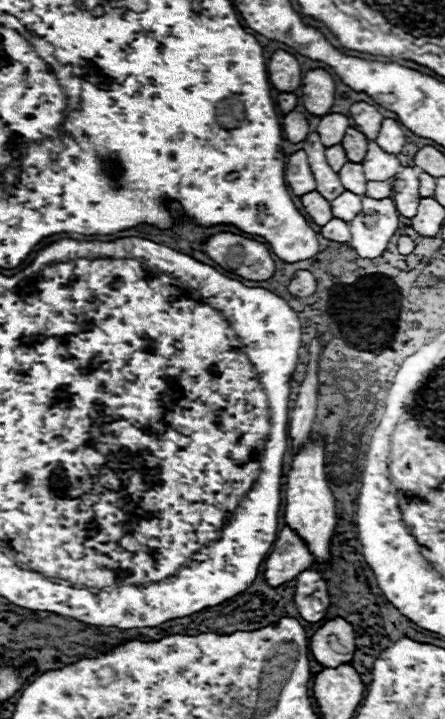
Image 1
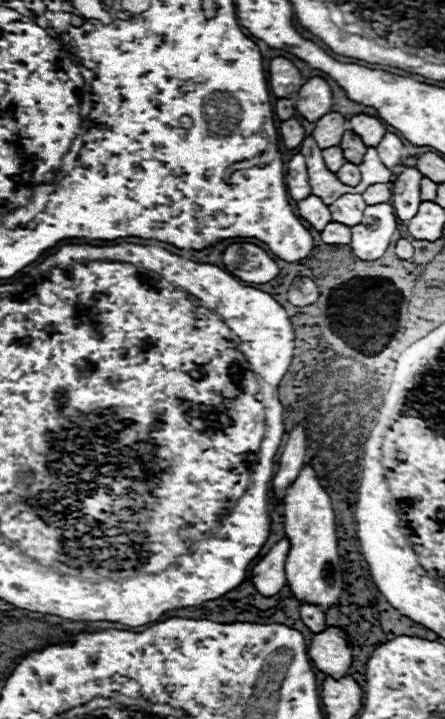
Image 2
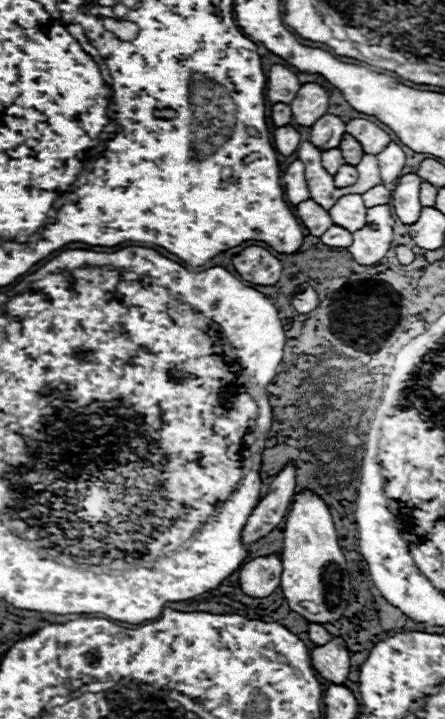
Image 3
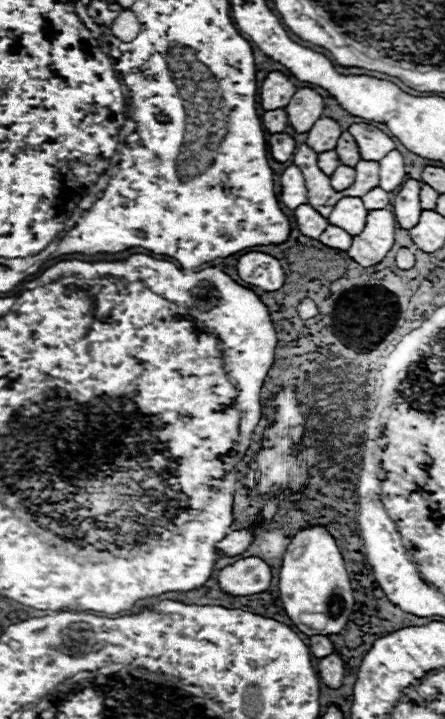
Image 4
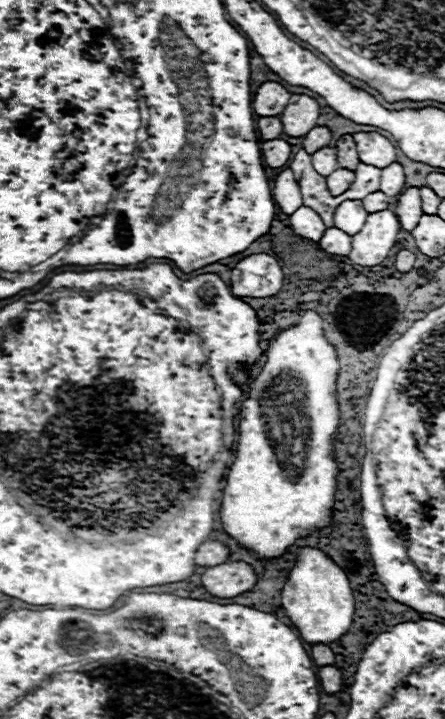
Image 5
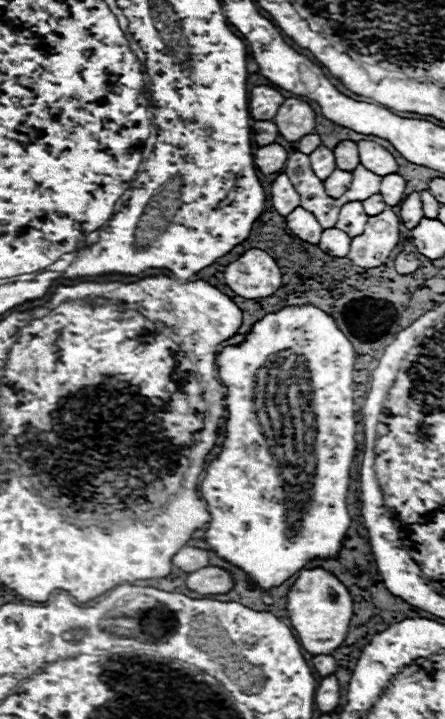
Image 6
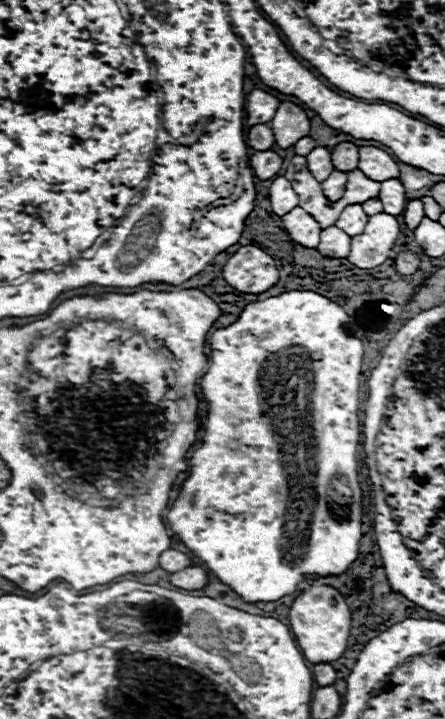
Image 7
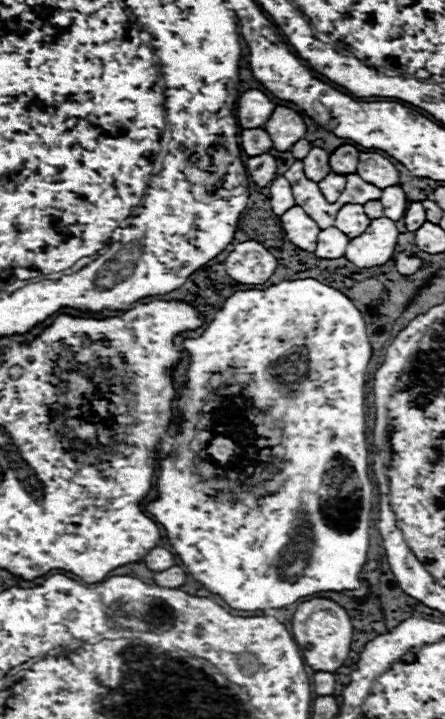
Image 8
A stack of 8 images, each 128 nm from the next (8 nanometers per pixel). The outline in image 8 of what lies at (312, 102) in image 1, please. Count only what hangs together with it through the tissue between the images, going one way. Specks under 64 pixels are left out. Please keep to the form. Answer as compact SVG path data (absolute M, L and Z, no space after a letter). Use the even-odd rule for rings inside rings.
M276 106L268 124L264 124L264 130L270 134L274 148L286 152L292 148L292 144L296 144L296 140L300 140L306 134L306 124L296 110Z

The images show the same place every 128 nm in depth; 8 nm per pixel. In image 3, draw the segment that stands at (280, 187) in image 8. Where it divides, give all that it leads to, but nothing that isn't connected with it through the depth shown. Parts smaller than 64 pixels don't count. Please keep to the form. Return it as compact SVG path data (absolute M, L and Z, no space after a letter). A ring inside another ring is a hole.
M294 160L288 166L282 182L284 182L286 200L290 204L300 204L300 202L310 198L310 192L308 192L308 186L306 186L306 178L304 178L304 164L300 160Z

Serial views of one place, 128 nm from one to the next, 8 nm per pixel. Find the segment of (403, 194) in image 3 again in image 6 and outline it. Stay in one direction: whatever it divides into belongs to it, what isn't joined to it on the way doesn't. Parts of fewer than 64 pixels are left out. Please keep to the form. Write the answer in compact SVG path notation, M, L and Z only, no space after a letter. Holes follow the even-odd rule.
M412 192L410 196L406 196L402 200L398 216L404 222L404 226L410 228L410 230L424 218L424 214L422 214L422 202L420 202L420 194L418 192Z

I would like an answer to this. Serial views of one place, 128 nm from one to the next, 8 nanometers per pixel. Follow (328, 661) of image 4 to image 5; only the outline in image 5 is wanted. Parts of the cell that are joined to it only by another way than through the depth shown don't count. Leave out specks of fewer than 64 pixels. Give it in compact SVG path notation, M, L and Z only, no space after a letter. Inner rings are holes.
M330 664L330 666L322 666L318 670L318 678L320 678L320 684L322 688L328 692L328 694L334 694L342 688L342 674L338 670L338 666Z

